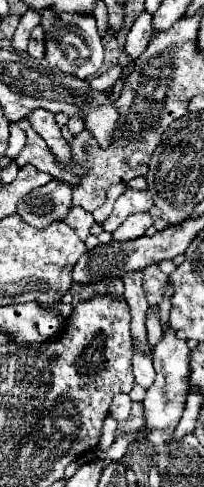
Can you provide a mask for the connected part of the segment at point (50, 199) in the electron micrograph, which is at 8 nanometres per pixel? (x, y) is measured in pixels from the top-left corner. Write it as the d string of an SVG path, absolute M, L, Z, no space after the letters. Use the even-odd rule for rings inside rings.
M51 181L23 197L17 205L17 215L31 227L47 227L53 221L63 221L71 207L71 185Z

